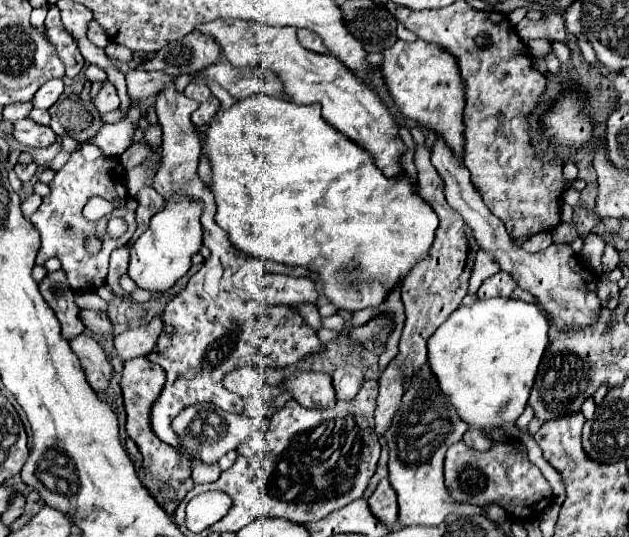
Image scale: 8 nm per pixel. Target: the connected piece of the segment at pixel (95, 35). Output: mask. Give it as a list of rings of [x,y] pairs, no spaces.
[[[94,19],[88,23],[88,39],[90,39],[94,45],[98,45],[98,47],[106,47],[106,45],[110,43],[108,33],[106,33],[106,31],[102,29],[102,25],[96,23]]]

